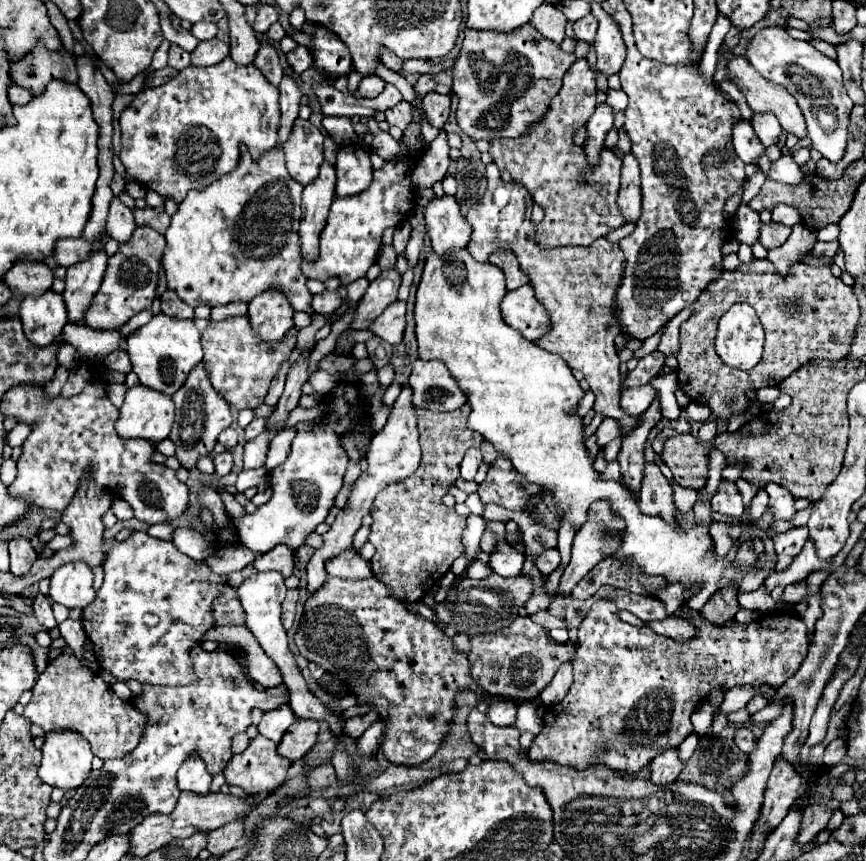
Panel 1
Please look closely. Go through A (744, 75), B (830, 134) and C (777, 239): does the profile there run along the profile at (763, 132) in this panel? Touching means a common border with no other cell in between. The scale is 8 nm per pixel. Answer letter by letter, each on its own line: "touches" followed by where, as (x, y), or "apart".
A: touches (773, 115)
B: apart
C: apart

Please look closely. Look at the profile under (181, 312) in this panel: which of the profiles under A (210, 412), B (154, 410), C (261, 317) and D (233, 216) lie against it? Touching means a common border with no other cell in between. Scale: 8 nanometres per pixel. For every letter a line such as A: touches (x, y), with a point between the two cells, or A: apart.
A: apart
B: apart
C: apart
D: touches (181, 298)

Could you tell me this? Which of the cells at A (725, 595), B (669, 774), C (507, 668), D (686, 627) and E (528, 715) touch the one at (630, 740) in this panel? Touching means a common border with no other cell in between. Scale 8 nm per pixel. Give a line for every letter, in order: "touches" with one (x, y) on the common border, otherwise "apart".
A: touches (705, 618)
B: touches (660, 754)
C: touches (576, 649)
D: touches (672, 637)
E: touches (540, 729)

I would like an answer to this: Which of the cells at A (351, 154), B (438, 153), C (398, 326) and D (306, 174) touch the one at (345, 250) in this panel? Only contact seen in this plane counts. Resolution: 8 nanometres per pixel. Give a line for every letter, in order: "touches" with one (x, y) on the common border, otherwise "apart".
A: touches (360, 191)
B: touches (411, 177)
C: apart
D: apart

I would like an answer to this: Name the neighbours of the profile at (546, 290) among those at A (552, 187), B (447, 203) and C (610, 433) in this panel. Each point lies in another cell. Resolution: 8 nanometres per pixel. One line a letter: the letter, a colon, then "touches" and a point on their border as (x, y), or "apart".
A: touches (563, 246)
B: touches (471, 229)
C: touches (616, 424)

